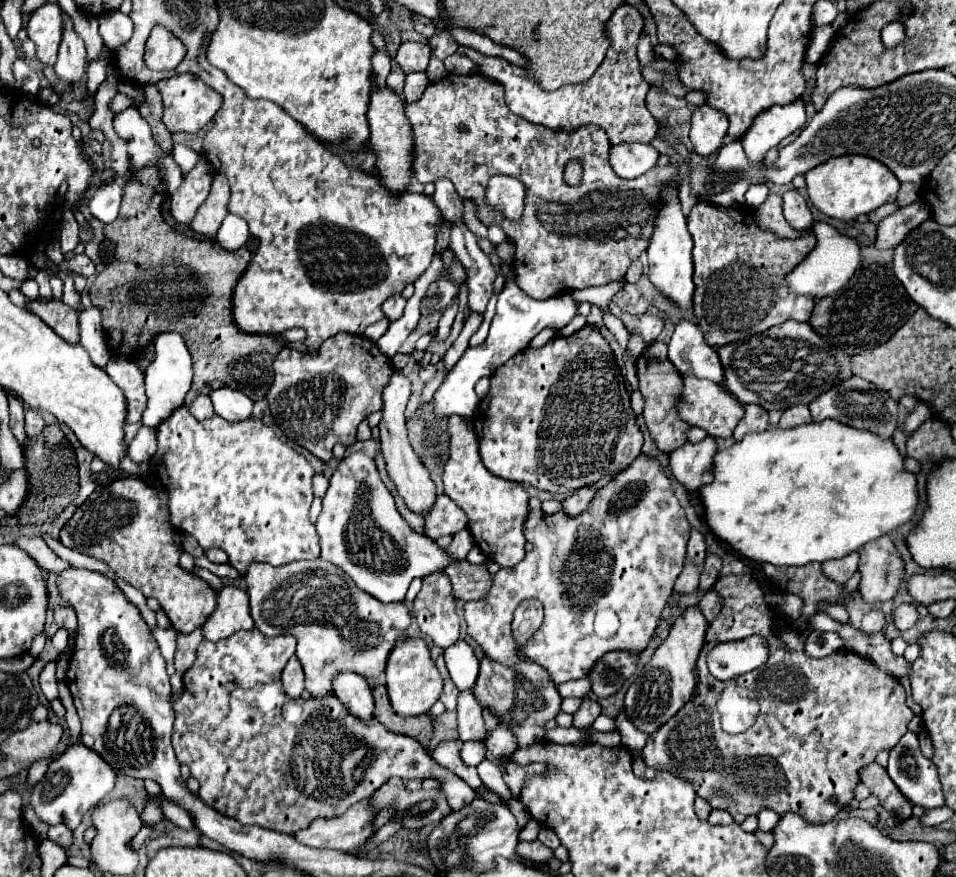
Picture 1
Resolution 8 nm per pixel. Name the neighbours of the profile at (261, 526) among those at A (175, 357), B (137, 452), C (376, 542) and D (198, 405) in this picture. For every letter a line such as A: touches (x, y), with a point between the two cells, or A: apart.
A: touches (170, 414)
B: touches (156, 445)
C: touches (318, 540)
D: touches (195, 417)

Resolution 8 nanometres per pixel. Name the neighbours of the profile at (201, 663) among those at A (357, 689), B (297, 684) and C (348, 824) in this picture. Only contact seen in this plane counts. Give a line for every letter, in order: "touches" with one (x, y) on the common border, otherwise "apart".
A: touches (349, 712)
B: touches (281, 682)
C: touches (331, 818)

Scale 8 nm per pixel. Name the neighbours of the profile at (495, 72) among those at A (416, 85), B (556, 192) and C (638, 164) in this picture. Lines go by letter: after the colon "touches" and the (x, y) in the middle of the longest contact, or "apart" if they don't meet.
A: apart
B: touches (538, 124)
C: touches (630, 143)

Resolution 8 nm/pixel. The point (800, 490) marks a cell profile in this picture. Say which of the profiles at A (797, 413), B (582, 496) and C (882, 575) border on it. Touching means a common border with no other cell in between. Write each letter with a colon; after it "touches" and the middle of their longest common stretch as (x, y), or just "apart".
A: touches (796, 426)
B: apart
C: touches (871, 540)

